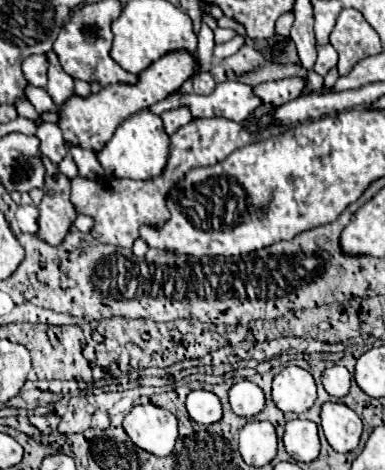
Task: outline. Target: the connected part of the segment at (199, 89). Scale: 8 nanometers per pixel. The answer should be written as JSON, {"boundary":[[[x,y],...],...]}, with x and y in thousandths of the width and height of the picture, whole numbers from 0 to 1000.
{"boundary":[[[527,153],[527,157],[512,157],[501,166],[501,196],[506,200],[548,200],[558,191],[558,170],[543,153]]]}

